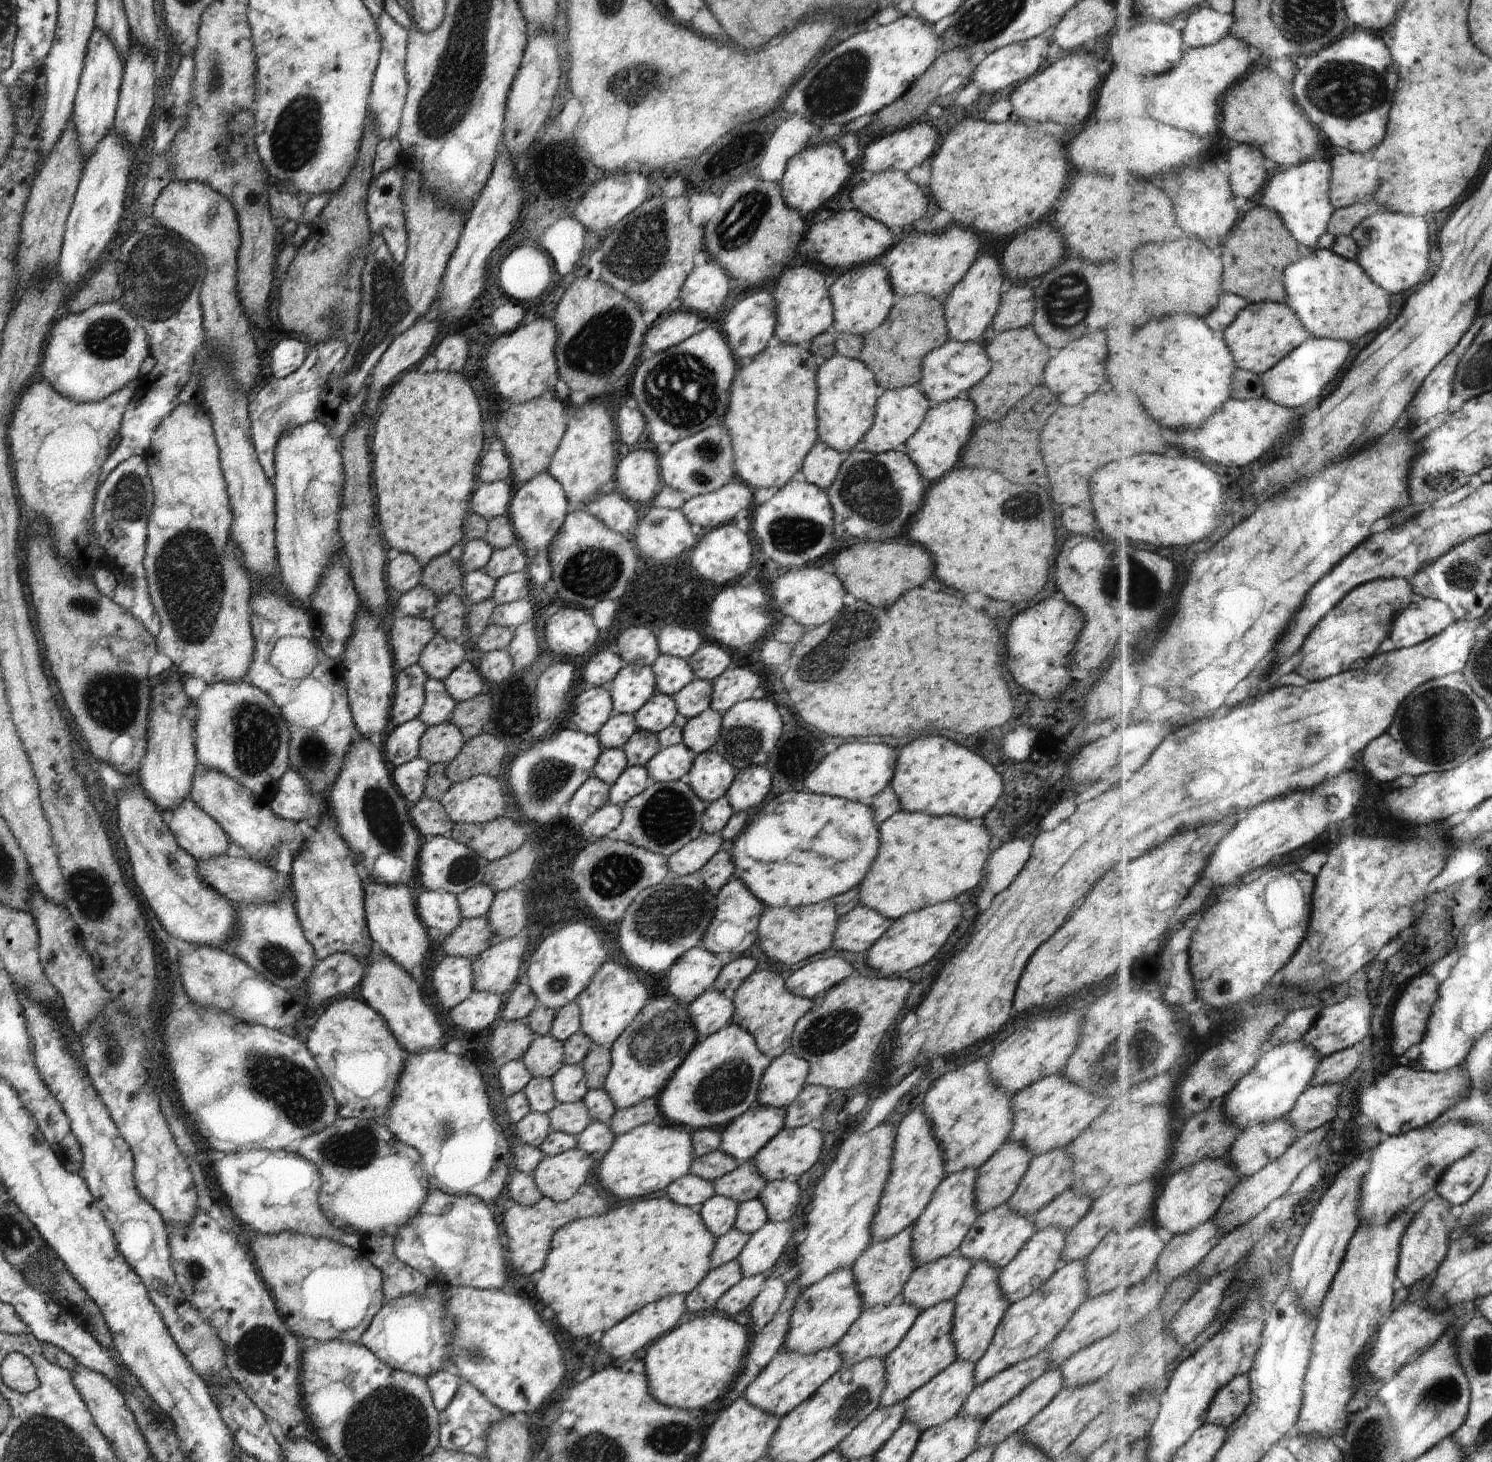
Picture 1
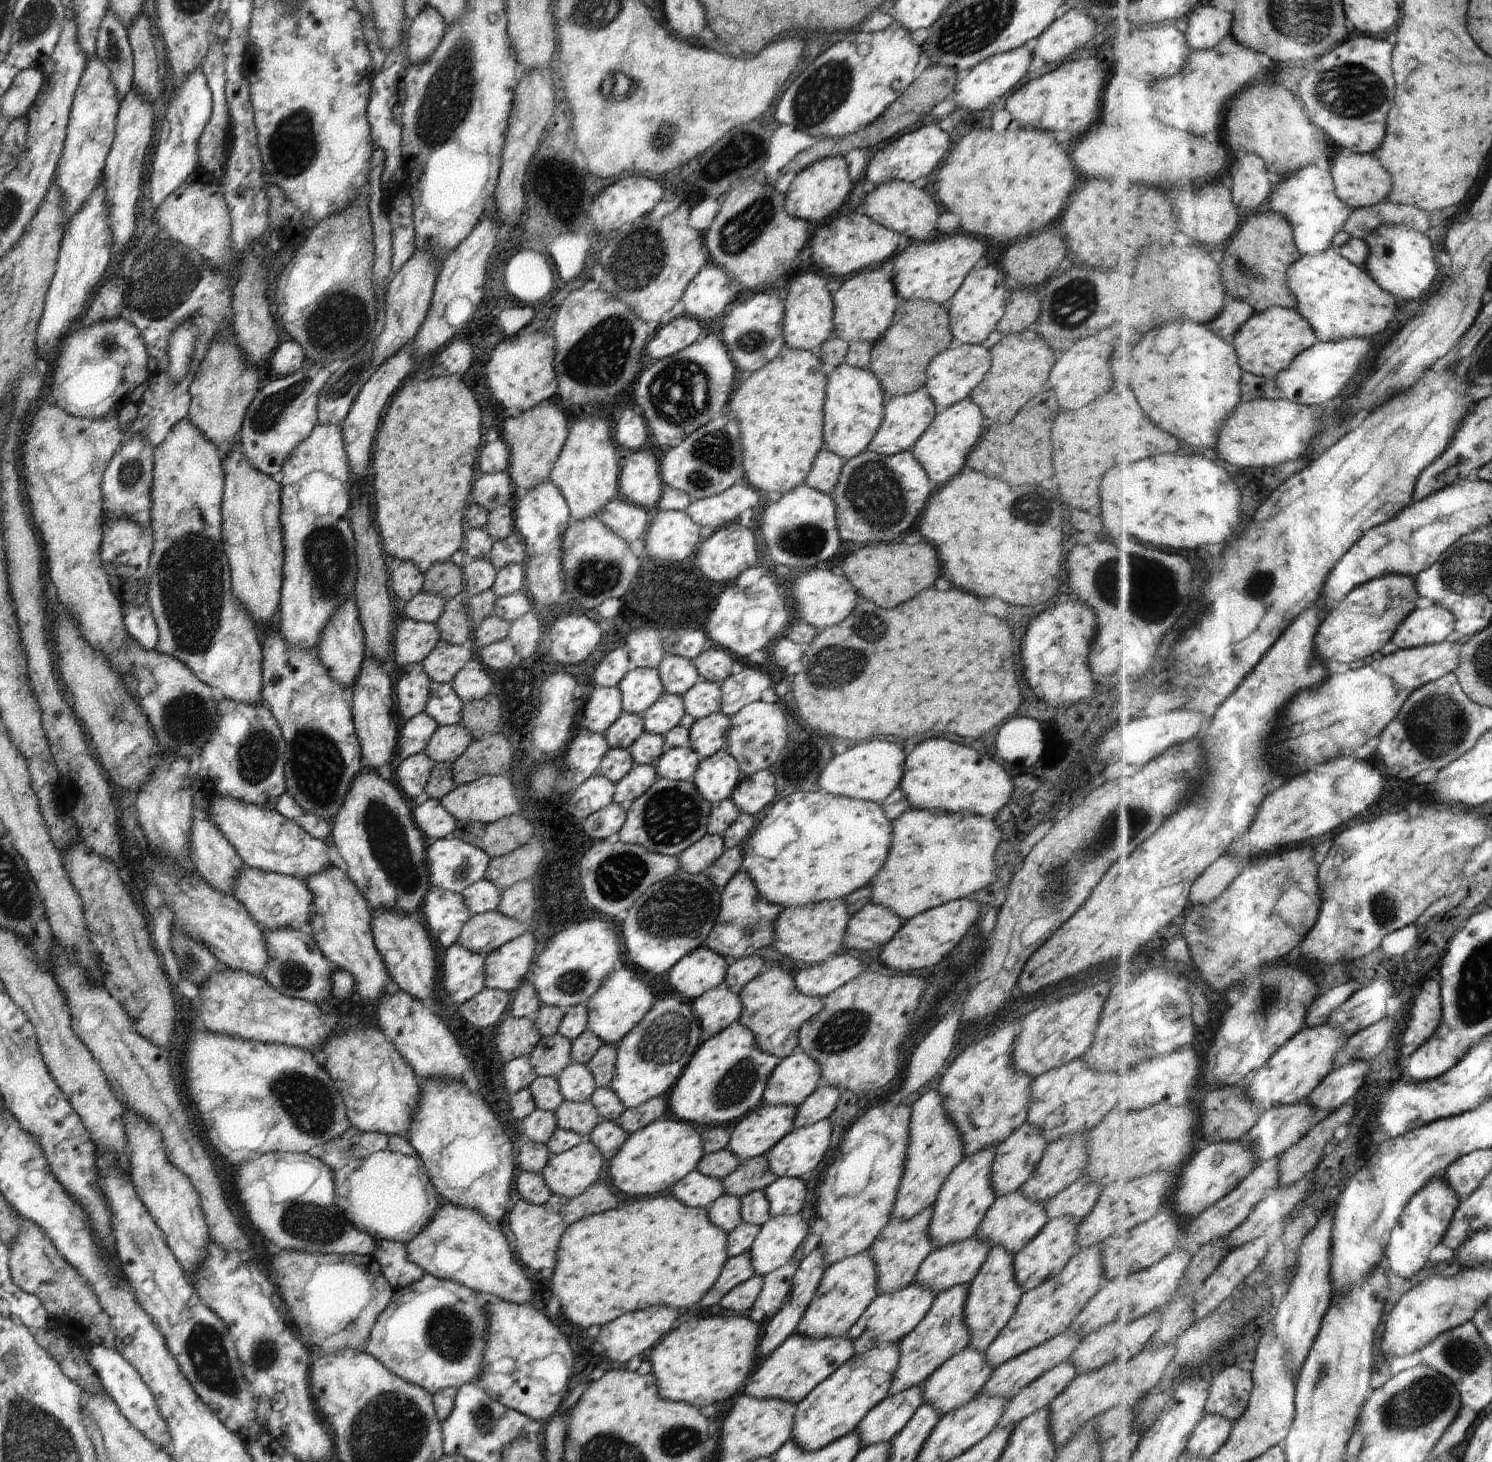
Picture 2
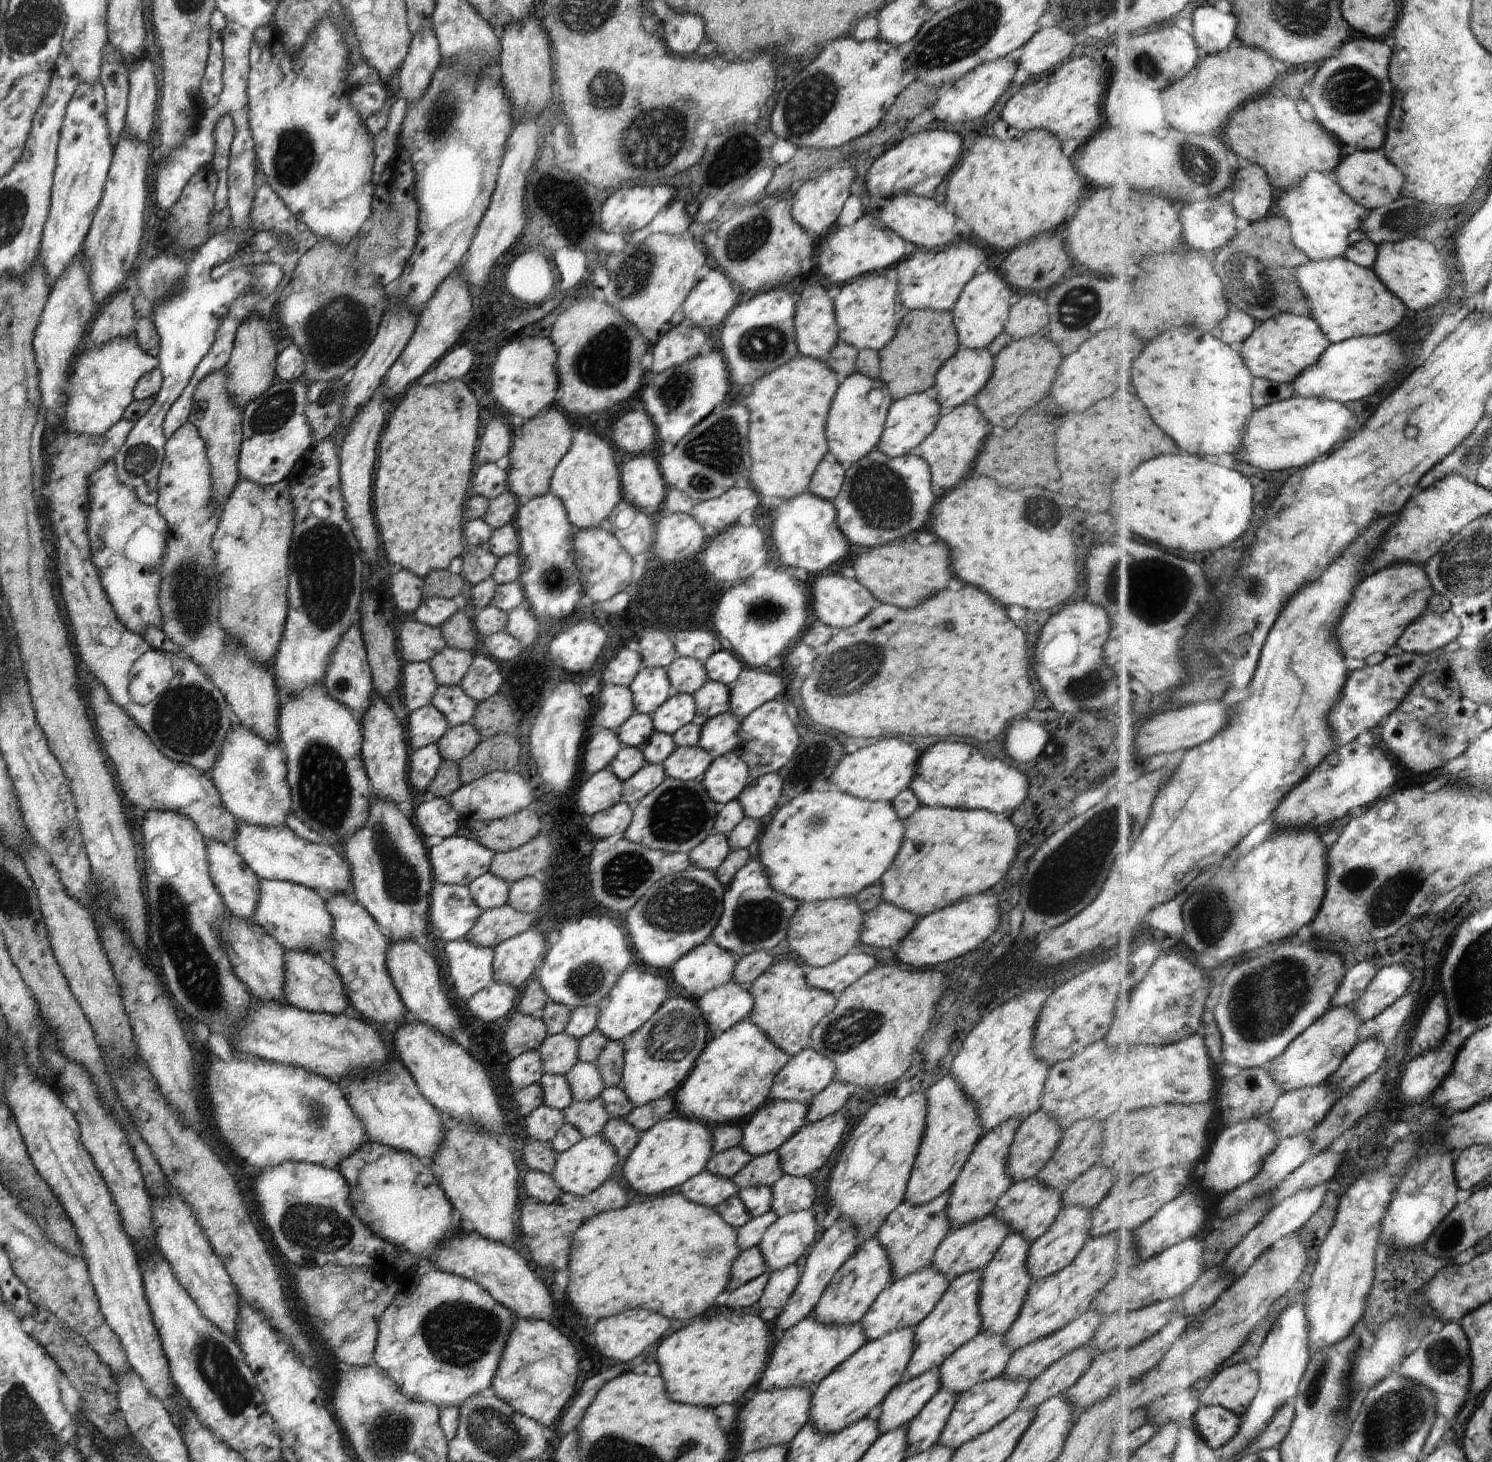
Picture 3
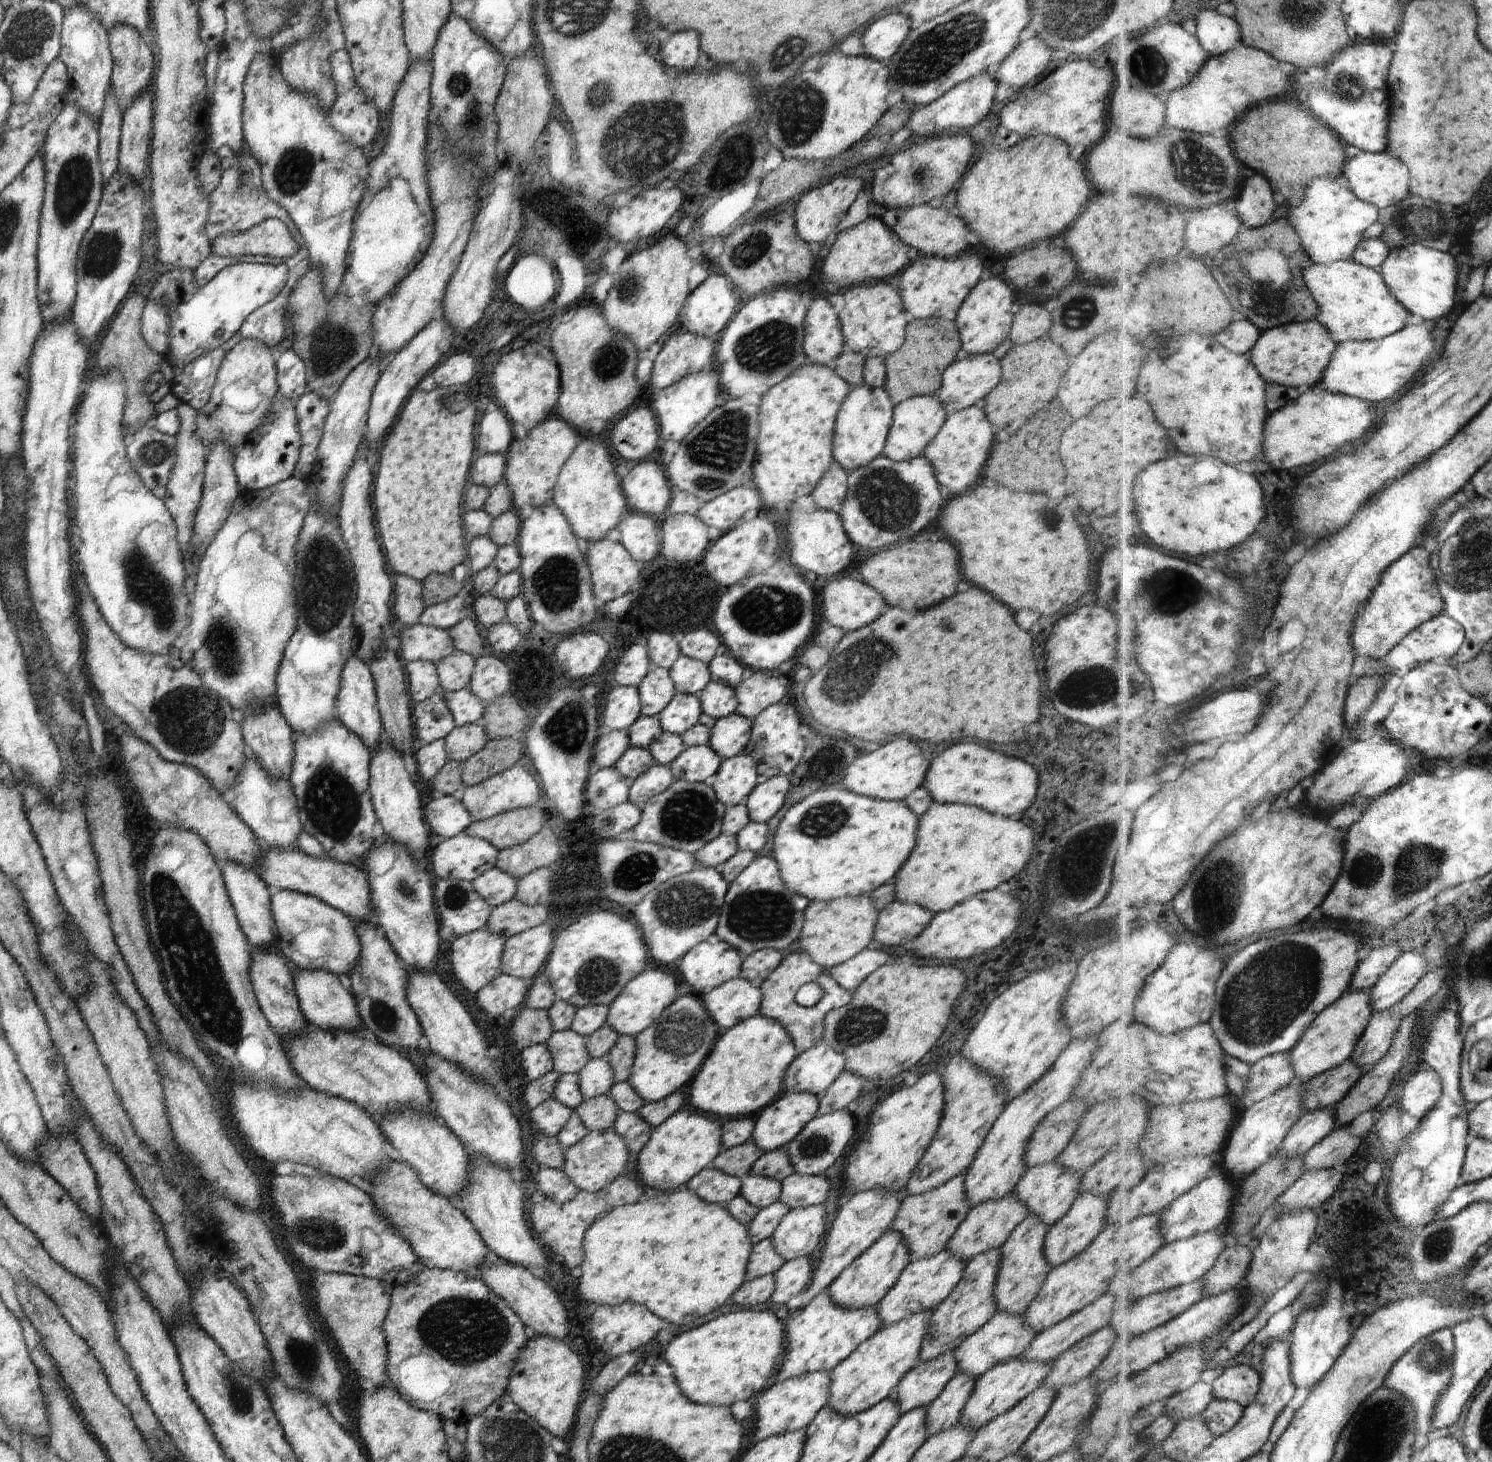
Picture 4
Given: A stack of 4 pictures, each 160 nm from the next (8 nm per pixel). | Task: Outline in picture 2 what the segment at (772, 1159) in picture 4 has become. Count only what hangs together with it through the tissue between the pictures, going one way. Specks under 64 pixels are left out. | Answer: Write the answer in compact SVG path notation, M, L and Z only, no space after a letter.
M767 1154L760 1155L740 1164L721 1179L724 1194L734 1195L739 1199L754 1191L763 1191L778 1177L769 1169Z

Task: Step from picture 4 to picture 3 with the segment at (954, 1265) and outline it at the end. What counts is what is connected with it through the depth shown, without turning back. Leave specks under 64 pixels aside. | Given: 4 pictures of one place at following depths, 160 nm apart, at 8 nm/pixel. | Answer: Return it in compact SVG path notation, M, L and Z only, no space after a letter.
M931 1266L924 1267L903 1279L892 1280L880 1292L872 1306L861 1320L864 1329L865 1342L875 1341L891 1332L902 1330L906 1327L914 1328L929 1312L932 1312L944 1291L948 1288L949 1280Z

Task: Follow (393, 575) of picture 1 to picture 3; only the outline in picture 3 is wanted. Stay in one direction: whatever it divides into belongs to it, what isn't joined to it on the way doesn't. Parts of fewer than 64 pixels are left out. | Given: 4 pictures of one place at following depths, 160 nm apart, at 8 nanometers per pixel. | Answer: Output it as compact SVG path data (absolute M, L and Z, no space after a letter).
M406 569L396 572L390 582L389 590L396 608L412 614L424 599L422 588L425 579Z

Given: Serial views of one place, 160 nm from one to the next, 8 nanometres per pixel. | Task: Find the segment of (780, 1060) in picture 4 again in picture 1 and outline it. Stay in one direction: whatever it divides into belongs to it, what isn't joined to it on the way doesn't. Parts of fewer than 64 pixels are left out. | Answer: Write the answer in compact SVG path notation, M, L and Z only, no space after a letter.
M730 1022L718 1032L698 1039L656 1098L660 1113L691 1131L727 1126L757 1104L759 1086L771 1062L747 1030Z

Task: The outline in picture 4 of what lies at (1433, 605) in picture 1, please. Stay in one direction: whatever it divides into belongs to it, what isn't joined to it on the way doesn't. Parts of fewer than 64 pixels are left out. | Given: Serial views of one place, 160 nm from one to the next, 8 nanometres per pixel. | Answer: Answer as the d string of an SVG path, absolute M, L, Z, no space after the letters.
M1446 612L1419 626L1402 643L1420 664L1438 656L1454 662L1467 637L1464 625Z

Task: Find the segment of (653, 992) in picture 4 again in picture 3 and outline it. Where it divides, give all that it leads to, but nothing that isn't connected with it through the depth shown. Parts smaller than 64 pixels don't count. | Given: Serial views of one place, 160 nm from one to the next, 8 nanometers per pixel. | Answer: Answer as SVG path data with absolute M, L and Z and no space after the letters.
M632 962L608 992L608 996L596 1004L599 1012L596 1029L609 1040L620 1041L652 1018L656 1009L667 999L666 991L666 982L662 978L642 972L637 962Z

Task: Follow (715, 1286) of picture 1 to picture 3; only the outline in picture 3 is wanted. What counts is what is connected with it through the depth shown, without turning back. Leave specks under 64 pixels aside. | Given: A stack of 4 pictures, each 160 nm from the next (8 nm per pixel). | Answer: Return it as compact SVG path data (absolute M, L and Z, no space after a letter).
M752 1247L742 1251L738 1258L733 1260L726 1290L728 1292L736 1290L766 1272L768 1272L768 1267L764 1257L761 1255L760 1247Z

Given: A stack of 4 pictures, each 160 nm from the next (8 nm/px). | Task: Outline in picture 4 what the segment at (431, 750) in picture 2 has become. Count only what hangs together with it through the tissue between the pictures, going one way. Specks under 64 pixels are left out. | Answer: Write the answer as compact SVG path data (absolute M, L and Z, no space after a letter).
M479 723L456 726L445 736L445 751L450 761L463 763L489 741L486 729Z

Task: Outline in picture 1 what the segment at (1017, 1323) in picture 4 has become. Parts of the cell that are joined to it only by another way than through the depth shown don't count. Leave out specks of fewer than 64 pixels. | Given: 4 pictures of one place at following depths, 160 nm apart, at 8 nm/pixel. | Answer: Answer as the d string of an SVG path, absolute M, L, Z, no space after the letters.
M956 1360L924 1386L912 1392L903 1402L905 1410L903 1422L915 1423L923 1433L925 1430L940 1426L958 1415L964 1401L976 1386L973 1376L974 1368L975 1366L972 1363Z

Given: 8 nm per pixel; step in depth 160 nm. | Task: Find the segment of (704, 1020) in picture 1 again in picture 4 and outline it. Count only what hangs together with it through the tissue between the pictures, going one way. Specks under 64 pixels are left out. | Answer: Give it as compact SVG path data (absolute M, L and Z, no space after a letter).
M744 977L730 979L699 996L720 1031L759 1014L763 994L759 983Z

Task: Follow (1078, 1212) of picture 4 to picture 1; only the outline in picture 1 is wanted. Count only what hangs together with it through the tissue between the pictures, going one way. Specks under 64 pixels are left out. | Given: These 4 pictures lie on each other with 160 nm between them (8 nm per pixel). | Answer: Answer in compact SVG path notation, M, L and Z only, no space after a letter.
M1048 1227L1036 1231L1018 1251L1018 1254L1000 1269L997 1283L1000 1292L1009 1300L1010 1304L1030 1296L1044 1281L1047 1281L1058 1269L1060 1253L1066 1244L1066 1232L1062 1229Z

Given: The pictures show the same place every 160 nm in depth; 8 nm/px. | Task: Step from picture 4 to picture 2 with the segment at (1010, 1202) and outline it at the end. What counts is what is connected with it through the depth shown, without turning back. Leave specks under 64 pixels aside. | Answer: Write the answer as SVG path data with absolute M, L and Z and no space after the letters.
M977 1234L963 1240L961 1243L952 1243L938 1247L928 1256L925 1256L925 1259L919 1264L915 1282L931 1291L934 1296L958 1285L968 1286L969 1282L974 1280L980 1265L984 1264L988 1251L991 1248L992 1246L983 1243Z

